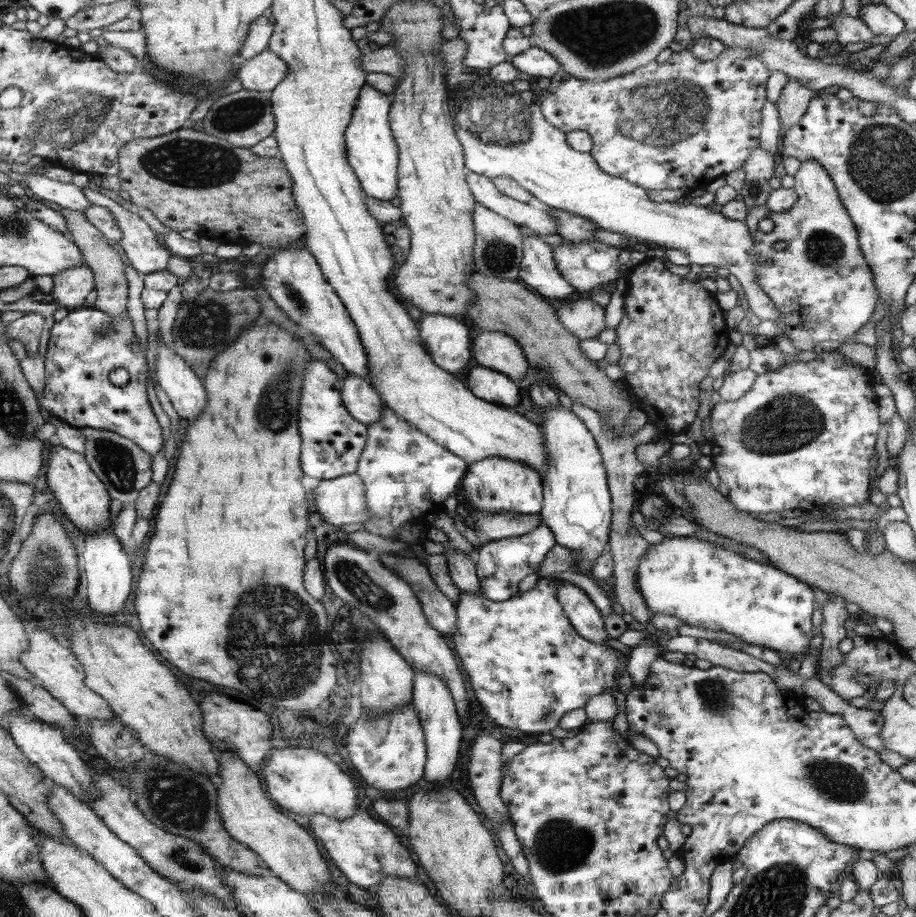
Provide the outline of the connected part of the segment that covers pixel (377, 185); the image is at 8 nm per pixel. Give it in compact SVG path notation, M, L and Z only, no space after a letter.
M367 83L360 89L358 101L352 111L350 125L344 131L348 162L361 182L365 194L377 200L392 201L398 197L400 191L400 184L398 184L400 148L398 148L393 130L390 128L389 112L391 108L392 102L386 97L386 94L372 88Z

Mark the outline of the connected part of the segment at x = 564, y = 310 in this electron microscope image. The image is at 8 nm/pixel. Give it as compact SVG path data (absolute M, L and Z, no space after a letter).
M578 298L558 307L563 324L574 336L582 341L587 338L596 339L606 326L605 308L592 301L591 298Z

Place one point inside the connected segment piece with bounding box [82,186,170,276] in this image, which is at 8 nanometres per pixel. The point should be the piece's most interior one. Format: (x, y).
(141, 246)

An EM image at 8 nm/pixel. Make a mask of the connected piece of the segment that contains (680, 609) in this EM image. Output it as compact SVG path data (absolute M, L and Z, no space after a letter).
M695 535L665 537L664 542L650 545L646 554L640 558L636 570L636 585L653 615L676 616L686 625L710 632L726 631L746 644L756 644L779 653L790 652L796 656L808 652L810 640L814 636L812 614L816 610L816 600L808 584L789 576L782 569L756 562L740 552L728 550L708 540L700 540Z

